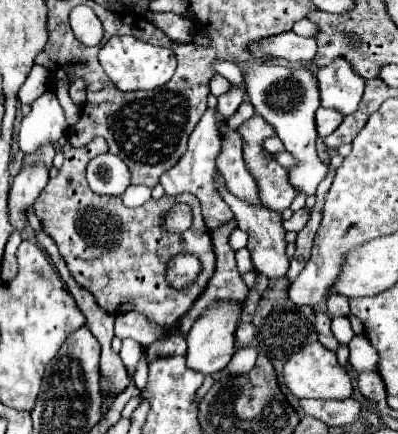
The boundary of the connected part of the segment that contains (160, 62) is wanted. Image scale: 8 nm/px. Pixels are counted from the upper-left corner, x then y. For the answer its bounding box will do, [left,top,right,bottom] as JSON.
[100,36,176,92]

